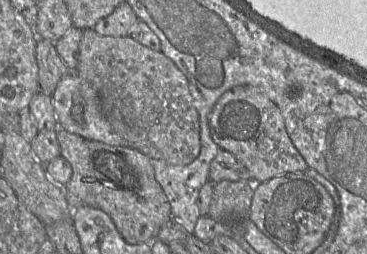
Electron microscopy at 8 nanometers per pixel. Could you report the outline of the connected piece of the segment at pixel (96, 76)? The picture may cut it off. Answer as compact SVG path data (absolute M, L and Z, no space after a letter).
M85 29L75 71L96 90L105 116L126 146L171 165L188 165L199 156L199 114L187 78L162 52L153 51L129 36L102 36L93 29Z

